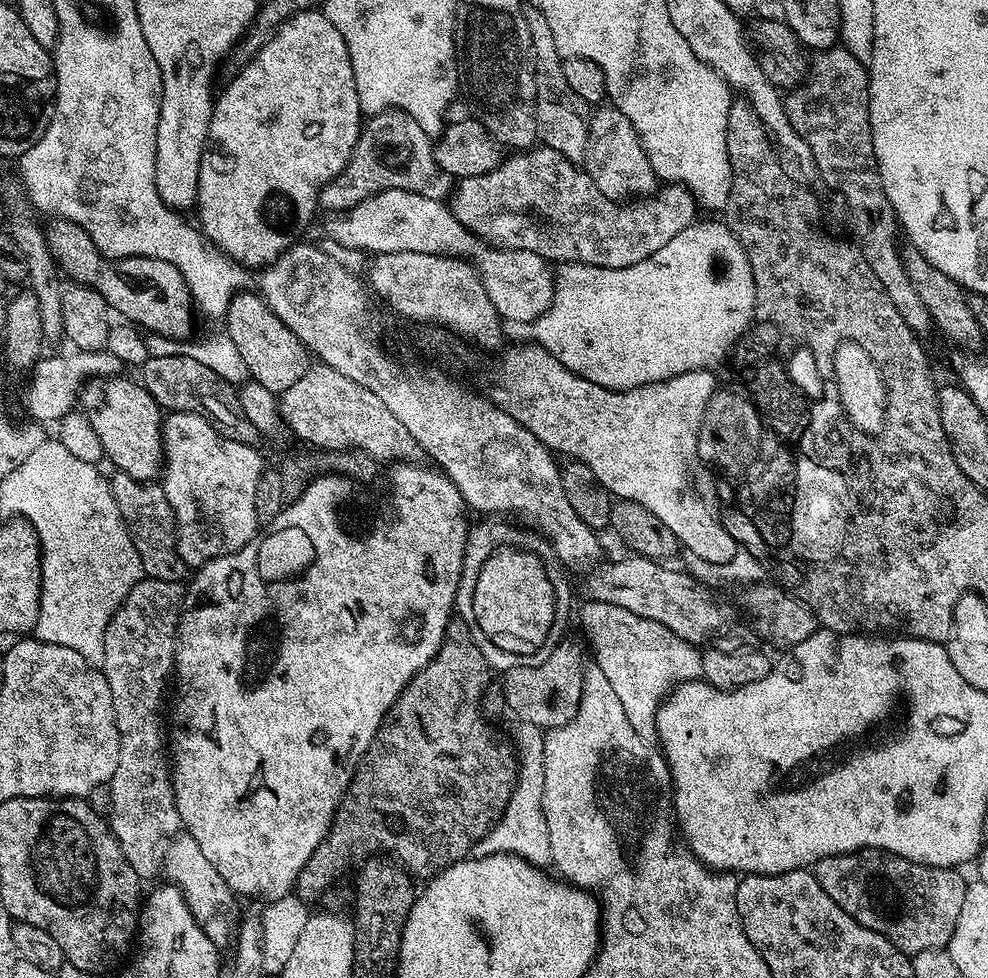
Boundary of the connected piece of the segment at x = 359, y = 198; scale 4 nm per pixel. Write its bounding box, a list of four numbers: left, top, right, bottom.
[319,110,450,214]

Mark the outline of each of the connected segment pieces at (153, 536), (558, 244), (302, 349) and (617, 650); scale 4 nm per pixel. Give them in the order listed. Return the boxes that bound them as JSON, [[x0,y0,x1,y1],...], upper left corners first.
[[110,471,190,584],[450,146,698,268],[224,290,310,396],[580,600,702,741]]

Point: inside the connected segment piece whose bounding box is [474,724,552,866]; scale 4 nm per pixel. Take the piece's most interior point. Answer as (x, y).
(521, 830)

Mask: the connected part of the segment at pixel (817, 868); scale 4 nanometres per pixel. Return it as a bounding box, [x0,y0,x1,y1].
[814,848,968,954]

